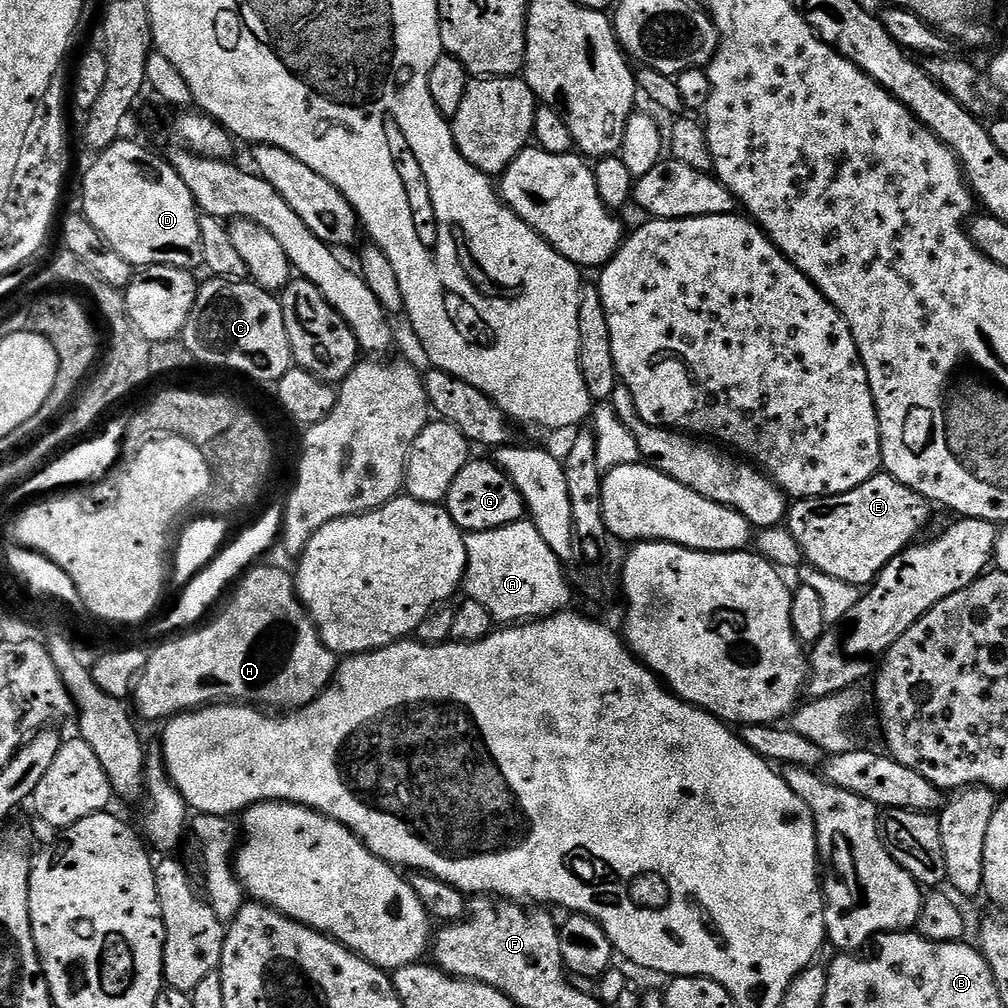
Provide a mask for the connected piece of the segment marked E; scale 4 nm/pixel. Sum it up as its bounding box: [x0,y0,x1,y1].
[786,474,933,586]

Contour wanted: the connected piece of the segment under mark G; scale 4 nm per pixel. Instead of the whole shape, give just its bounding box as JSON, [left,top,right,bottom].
[446,459,526,534]

